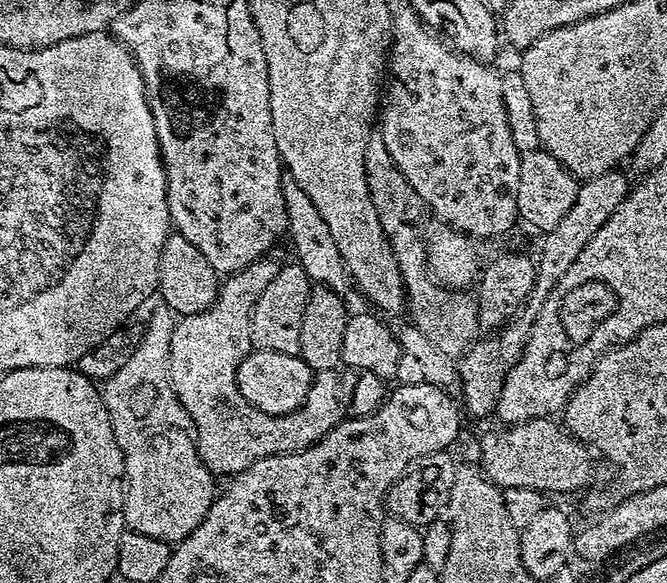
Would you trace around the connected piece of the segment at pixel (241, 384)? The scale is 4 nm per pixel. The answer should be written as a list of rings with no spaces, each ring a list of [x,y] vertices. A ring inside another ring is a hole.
[[[275,346],[256,347],[260,348],[254,349],[253,352],[245,351],[241,355],[240,365],[236,368],[236,381],[238,390],[242,390],[242,398],[246,398],[246,402],[270,416],[279,417],[285,413],[295,412],[314,386],[313,369],[299,354]]]

